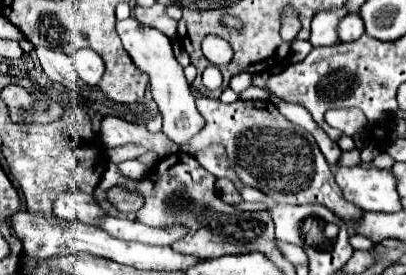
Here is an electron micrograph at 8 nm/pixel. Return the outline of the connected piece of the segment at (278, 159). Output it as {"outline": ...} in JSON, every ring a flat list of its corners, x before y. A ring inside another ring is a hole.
{"outline":[[215,99,213,107,197,107,205,117,207,125,191,141,191,153,207,149,207,145,219,143,225,147,229,167,249,187,273,197,277,203,305,205,321,203,339,215,343,221,359,217,363,213,357,205,343,201,339,185,335,185,333,169,327,165,323,153,315,145,315,139,305,129,291,125,271,101,241,101,221,103]]}

